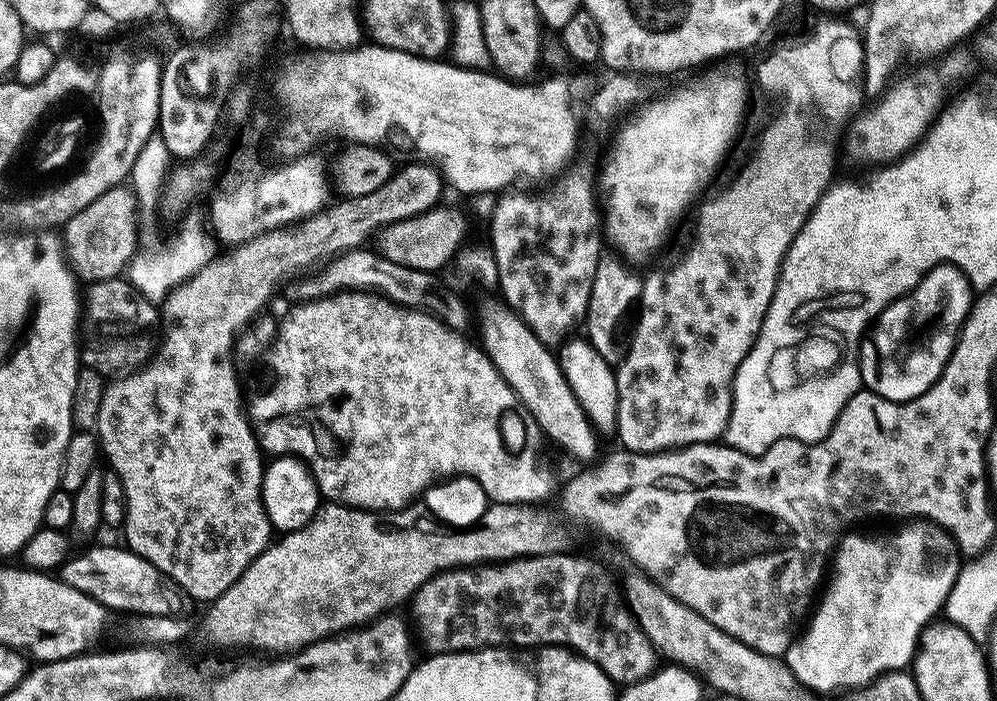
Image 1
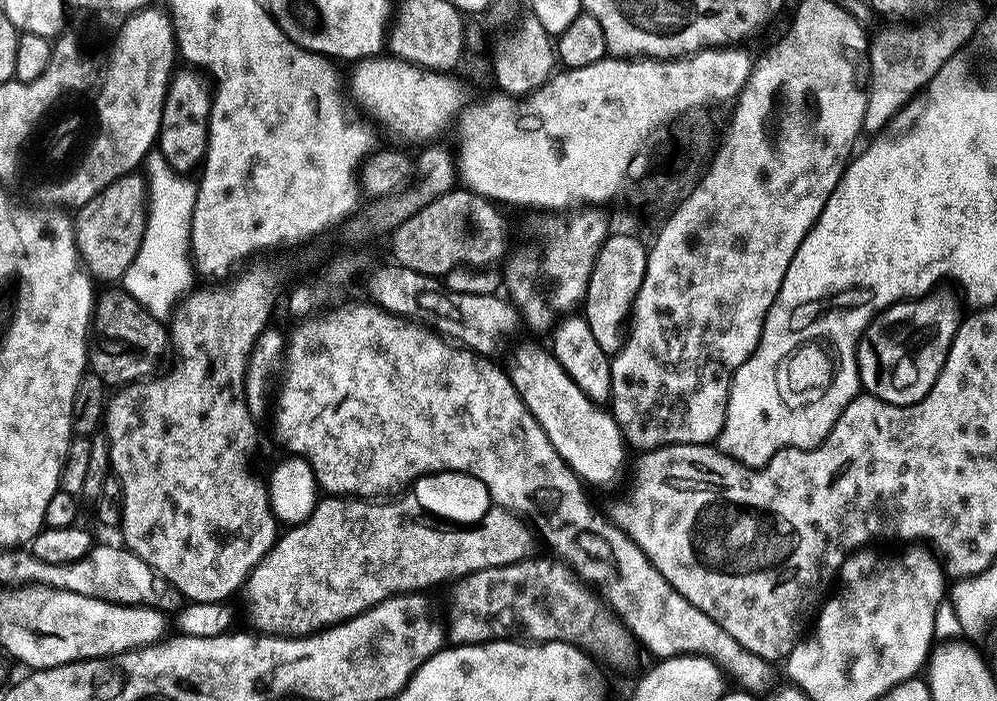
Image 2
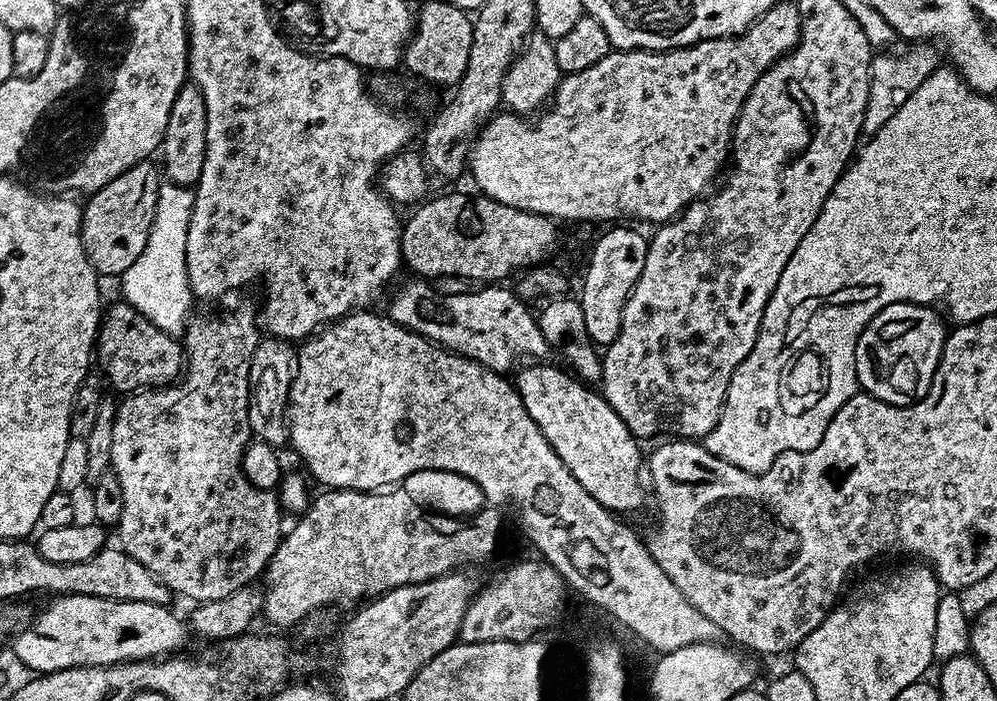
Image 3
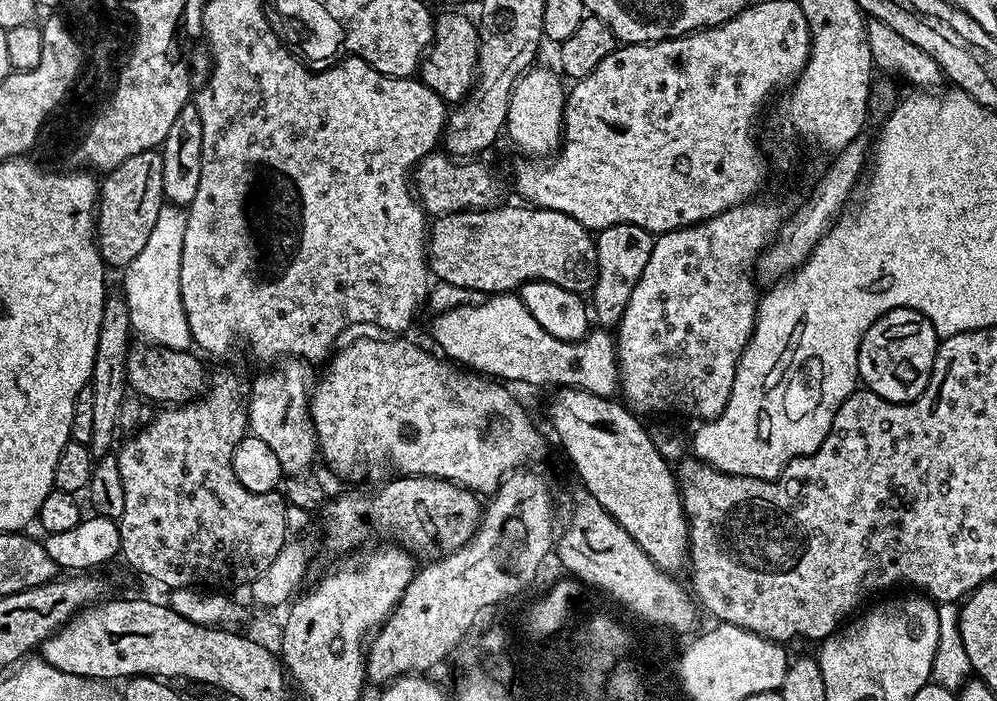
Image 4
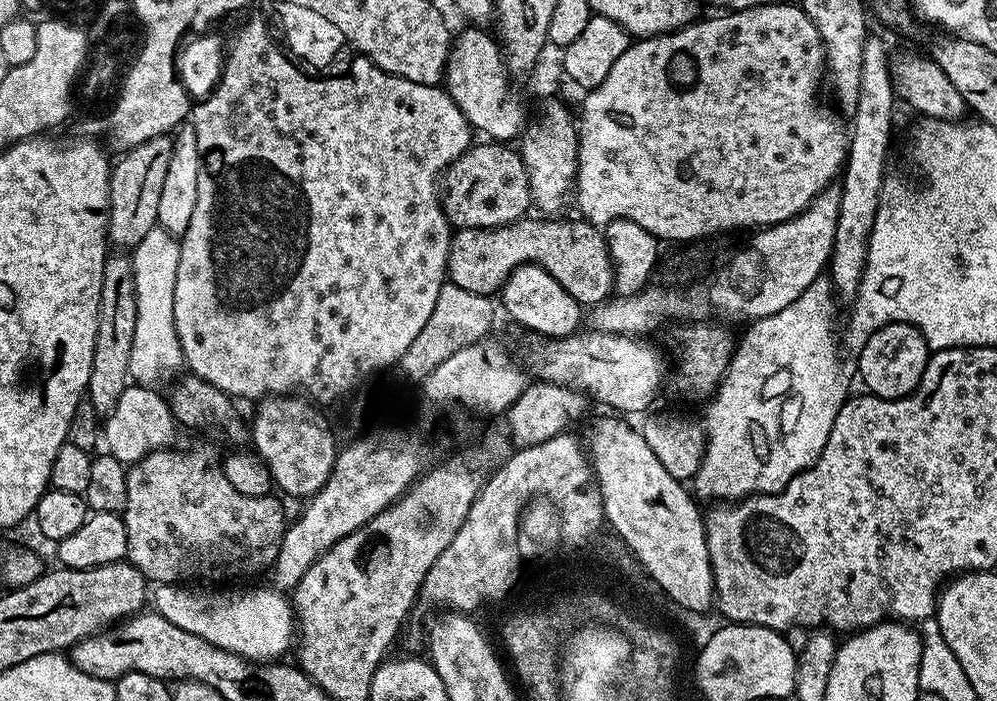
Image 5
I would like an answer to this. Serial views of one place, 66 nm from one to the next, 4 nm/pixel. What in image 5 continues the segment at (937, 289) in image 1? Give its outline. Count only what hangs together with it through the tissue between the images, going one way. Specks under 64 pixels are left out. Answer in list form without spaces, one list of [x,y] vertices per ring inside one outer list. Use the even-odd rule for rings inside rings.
[[[901,322],[887,324],[875,332],[859,349],[860,376],[869,393],[887,400],[901,400],[903,396],[911,396],[920,385],[924,368],[928,364],[930,349],[924,341],[923,334],[917,330],[915,323]]]

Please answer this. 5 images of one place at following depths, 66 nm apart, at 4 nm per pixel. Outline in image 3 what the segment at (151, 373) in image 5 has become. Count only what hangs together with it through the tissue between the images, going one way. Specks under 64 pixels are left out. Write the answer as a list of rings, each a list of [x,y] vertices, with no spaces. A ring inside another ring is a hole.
[[[171,182],[161,183],[154,222],[146,238],[146,250],[138,254],[134,266],[130,266],[130,270],[126,270],[122,277],[123,299],[134,306],[134,310],[150,318],[150,322],[154,322],[154,326],[158,326],[163,332],[183,333],[190,316],[188,307],[194,303],[192,288],[188,284],[186,238],[195,201],[196,194],[192,188],[183,188],[181,184]]]

